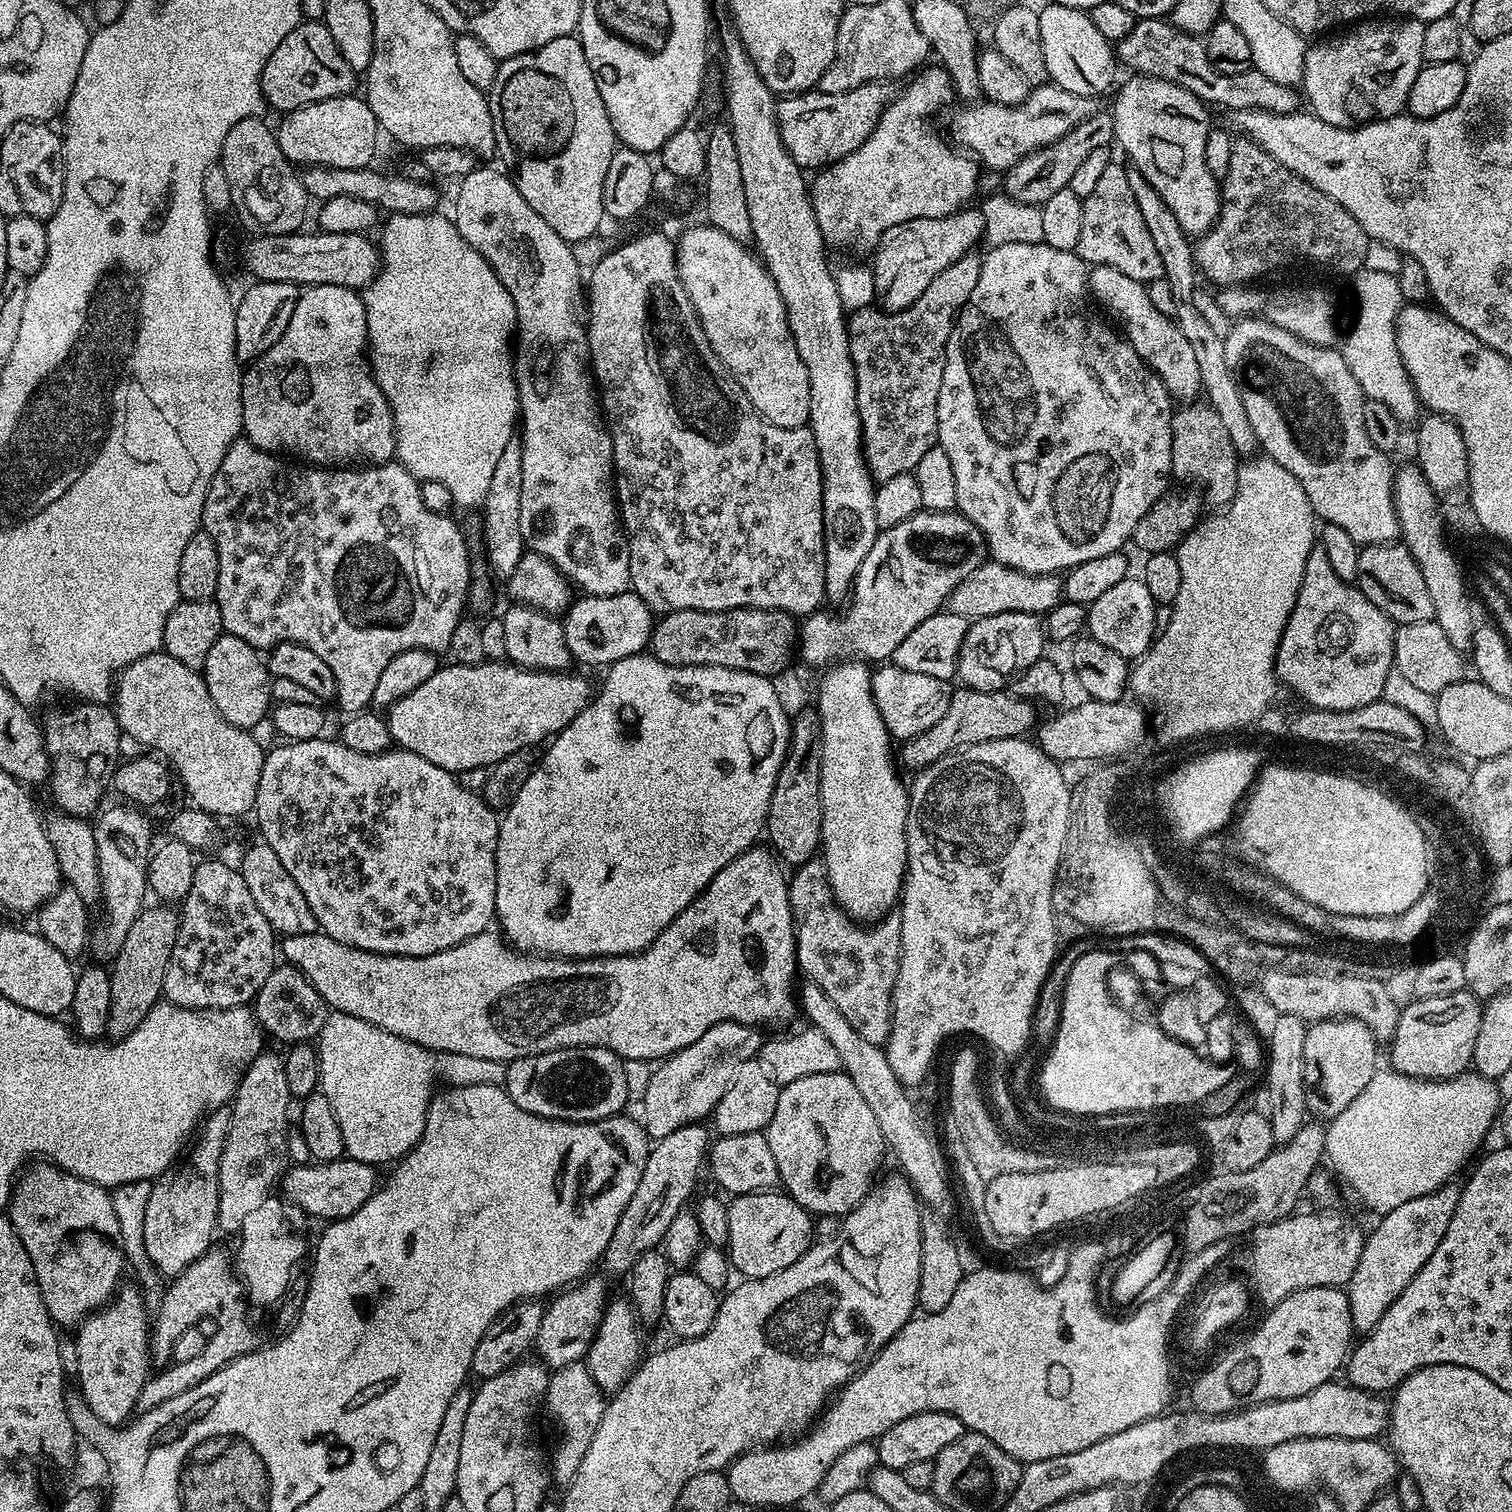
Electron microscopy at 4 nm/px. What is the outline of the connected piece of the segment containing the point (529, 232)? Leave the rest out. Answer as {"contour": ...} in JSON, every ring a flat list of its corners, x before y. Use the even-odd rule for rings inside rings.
{"contour":[[477,168,459,181,452,218,463,240,486,258,515,304,514,371,520,399,522,538,531,551,549,560,581,593,589,596,622,594,630,588,628,537,622,527,614,487,612,435,602,415,588,359,587,301,582,269,574,259,569,241,543,221,522,197,515,181,505,171,498,170]]}

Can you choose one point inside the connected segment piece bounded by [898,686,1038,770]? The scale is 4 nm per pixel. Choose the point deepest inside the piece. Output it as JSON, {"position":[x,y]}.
{"position":[972,717]}

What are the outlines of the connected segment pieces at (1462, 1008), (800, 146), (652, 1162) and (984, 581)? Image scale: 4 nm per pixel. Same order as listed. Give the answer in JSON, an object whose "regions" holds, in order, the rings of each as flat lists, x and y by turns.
{"regions":[[[1465,990,1442,994,1438,998,1416,998,1411,1002,1413,1004,1403,1005,1396,1035,1390,1041,1391,1067,1420,1080,1448,1080,1451,1076,1469,1071,1474,1042,1478,1038,1481,1001]],[[875,80,842,94,809,90,777,99,776,121,790,158,794,158,794,162,805,170,823,170,854,154,854,150,858,150,858,146,866,142,878,118,892,101,892,88,891,83]],[[703,1123,687,1124,651,1145,646,1170,642,1170,642,1179,630,1202,626,1202,626,1210,622,1210,622,1218,618,1218,610,1246,606,1246,602,1257,602,1268,610,1275,627,1277,642,1254,663,1245,670,1222,674,1222,679,1212,685,1211,687,1204,684,1203,696,1188,696,1179,700,1176,700,1168,702,1172,710,1147,710,1135,704,1127]],[[985,562,954,586,948,595,947,611,958,614,966,621,981,620,984,616,1006,614,1007,612,1025,612,1040,616,1059,604,1064,594,1064,585,1059,575,1039,576,1014,570,1009,564]]]}

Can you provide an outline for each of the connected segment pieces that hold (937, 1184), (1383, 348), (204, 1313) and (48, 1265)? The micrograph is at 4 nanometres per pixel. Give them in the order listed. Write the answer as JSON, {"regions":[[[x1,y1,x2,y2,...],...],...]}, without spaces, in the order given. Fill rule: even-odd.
{"regions":[[[811,982,802,984,798,988,798,1004,802,1009,802,1016,808,1019,805,1021,811,1027,822,1030,822,1034,826,1034,826,1038,830,1038,830,1043,834,1045,834,1050,838,1050,842,1071,850,1078,850,1082,854,1082,854,1086,858,1086,858,1094,862,1094,863,1100,870,1106,870,1110,874,1113,874,1119,878,1122,878,1130,882,1130,882,1138,887,1151,891,1155,893,1152,900,1159,899,1171,908,1177,921,1205,927,1211,929,1208,932,1211,929,1213,935,1214,937,1217,948,1218,948,1215,952,1212,952,1188,948,1185,950,1168,946,1163,945,1149,940,1149,940,1144,935,1135,926,1134,922,1130,917,1116,917,1105,912,1105,912,1100,908,1097,909,1089,904,1087,894,1072,890,1070,887,1051,881,1045,874,1042,866,1042,866,1038,862,1038,862,1034,858,1034,858,1030,854,1030,854,1026,850,1026,850,1022,846,1022,846,1018,842,1015,842,1010,838,1010,838,1006,834,1006,834,1002,830,1002,830,998,826,998,826,994,817,984]],[[1364,268,1356,273,1351,284,1352,292,1356,295,1356,321,1352,324,1352,332,1356,336,1372,336,1371,399,1386,402,1386,406,1394,410,1400,421,1415,421,1418,409,1416,392,1412,389,1412,379,1398,354,1396,341,1396,319,1406,303,1398,286,1398,276]],[[209,1250,188,1266,165,1287,159,1297,160,1309,150,1324,150,1360,153,1365,164,1366,173,1359,174,1342,178,1342,186,1330,197,1327,200,1320,218,1316,223,1322,235,1310,237,1299,242,1298,243,1283,220,1284,220,1279,234,1276,234,1260,224,1252],[156,1318,156,1321,155,1321]],[[36,1162,31,1167,17,1179,13,1187,10,1219,22,1246,26,1246,26,1254,30,1254,42,1302,52,1317,52,1323,61,1329,72,1330,112,1300,118,1288,116,1283,120,1280,120,1271,126,1268,112,1193,101,1184,78,1178,51,1162]]]}

